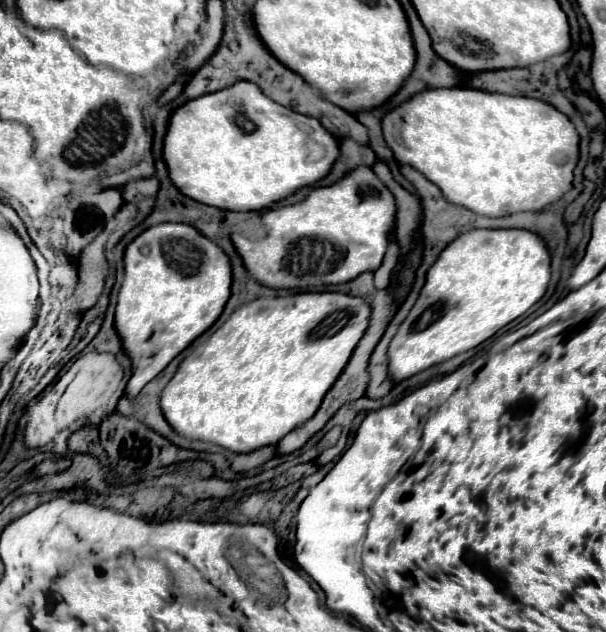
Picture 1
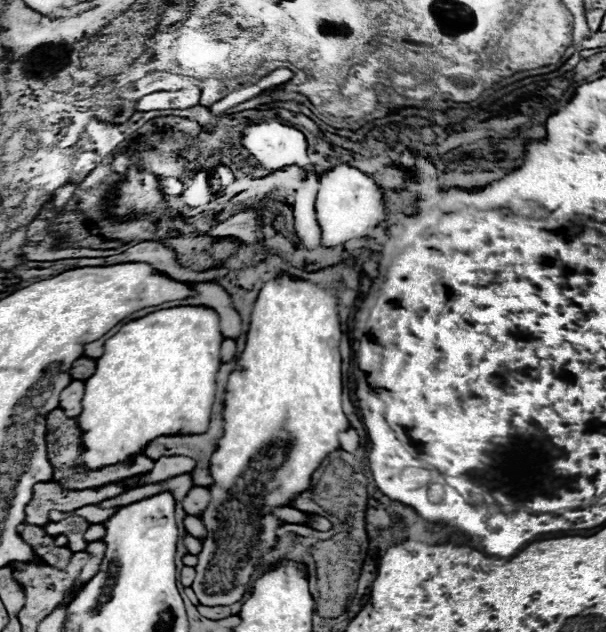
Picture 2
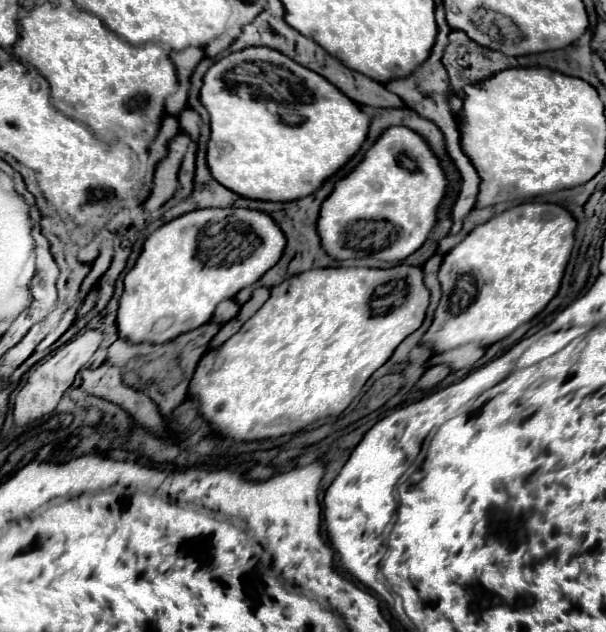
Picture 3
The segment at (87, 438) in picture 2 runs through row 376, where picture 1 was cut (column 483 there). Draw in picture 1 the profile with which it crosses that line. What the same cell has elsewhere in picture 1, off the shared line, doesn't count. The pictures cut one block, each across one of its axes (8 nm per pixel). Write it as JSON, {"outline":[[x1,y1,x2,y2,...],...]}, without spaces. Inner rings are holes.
{"outline":[[464,86,426,90,392,108,382,118,382,130,400,164,414,166,426,174,430,182,440,186,452,204,470,208,480,216,508,216,542,210,572,190,580,134,566,114,536,98,508,96]]}

